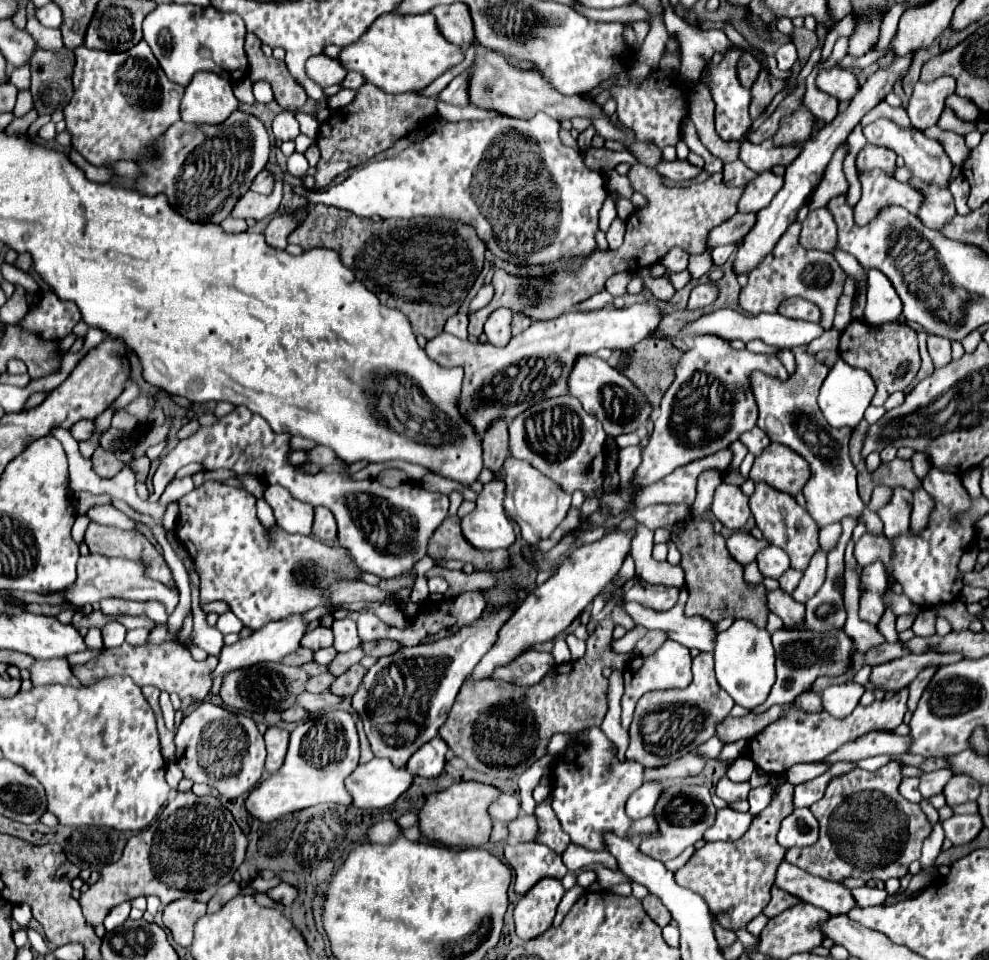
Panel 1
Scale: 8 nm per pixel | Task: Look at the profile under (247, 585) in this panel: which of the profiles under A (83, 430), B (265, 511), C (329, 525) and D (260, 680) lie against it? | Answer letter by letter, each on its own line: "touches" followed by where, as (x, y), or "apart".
A: apart
B: touches (260, 519)
C: touches (318, 539)
D: apart

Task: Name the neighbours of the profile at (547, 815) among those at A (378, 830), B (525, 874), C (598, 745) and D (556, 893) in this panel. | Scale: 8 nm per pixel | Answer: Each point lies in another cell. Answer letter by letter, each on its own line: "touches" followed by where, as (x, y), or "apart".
A: apart
B: touches (547, 846)
C: touches (557, 819)
D: apart

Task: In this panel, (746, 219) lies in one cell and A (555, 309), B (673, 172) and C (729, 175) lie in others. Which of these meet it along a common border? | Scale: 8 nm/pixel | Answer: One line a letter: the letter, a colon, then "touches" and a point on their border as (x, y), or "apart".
A: touches (717, 226)
B: apart
C: apart

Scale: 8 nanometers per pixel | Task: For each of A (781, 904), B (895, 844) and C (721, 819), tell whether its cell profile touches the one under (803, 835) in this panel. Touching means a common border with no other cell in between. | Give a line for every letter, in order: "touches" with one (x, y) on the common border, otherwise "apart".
A: apart
B: touches (818, 828)
C: apart

